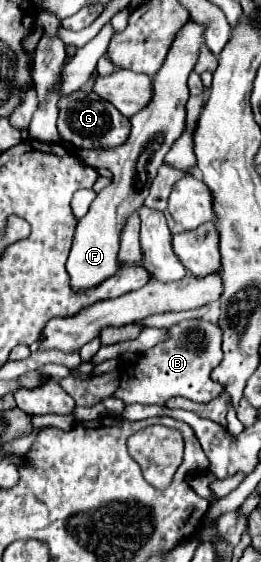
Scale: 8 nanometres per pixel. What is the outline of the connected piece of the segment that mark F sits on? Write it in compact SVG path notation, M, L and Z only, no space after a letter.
M189 19L183 29L173 37L171 49L159 69L153 77L153 95L151 101L143 107L143 111L135 113L131 121L131 133L127 141L115 149L81 149L77 155L81 155L81 161L85 163L97 163L95 167L105 167L113 173L111 187L105 187L97 199L93 201L89 213L79 221L73 249L69 253L67 271L71 275L73 289L89 289L97 283L105 281L117 271L117 251L119 251L119 231L135 209L139 209L149 193L151 181L155 179L155 173L159 165L163 163L165 153L171 149L171 145L181 137L185 131L185 103L189 99L187 89L187 77L193 71L199 49L205 41L205 25Z

